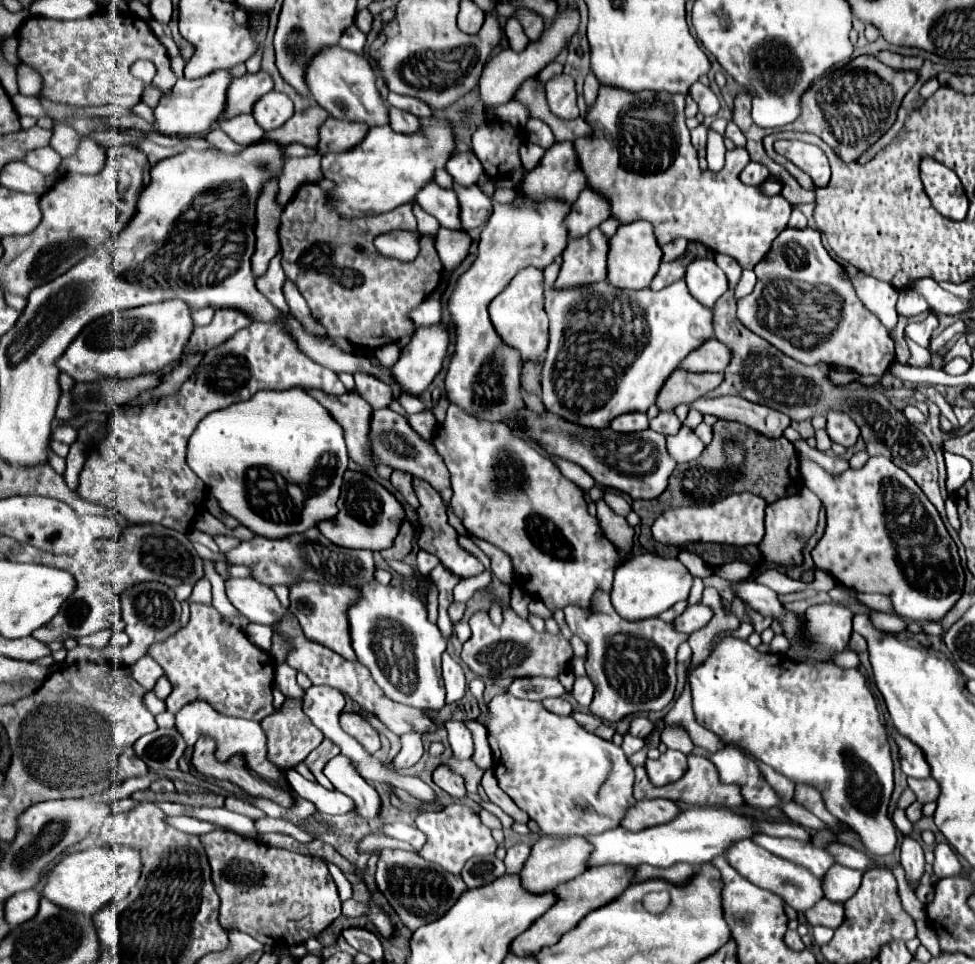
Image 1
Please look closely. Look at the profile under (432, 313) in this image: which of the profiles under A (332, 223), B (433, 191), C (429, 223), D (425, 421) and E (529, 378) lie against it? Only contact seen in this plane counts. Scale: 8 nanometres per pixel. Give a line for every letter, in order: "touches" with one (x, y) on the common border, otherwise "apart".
A: touches (417, 307)
B: apart
C: apart
D: apart
E: apart

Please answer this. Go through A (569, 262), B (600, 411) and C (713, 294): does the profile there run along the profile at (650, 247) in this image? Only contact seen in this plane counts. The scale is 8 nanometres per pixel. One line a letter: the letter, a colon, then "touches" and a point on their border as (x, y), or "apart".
A: touches (607, 259)
B: touches (625, 288)
C: apart

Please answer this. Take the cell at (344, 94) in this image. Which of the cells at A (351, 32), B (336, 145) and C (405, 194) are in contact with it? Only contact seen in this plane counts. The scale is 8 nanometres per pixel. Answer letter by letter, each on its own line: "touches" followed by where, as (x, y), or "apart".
A: touches (348, 49)
B: touches (350, 120)
C: touches (378, 125)

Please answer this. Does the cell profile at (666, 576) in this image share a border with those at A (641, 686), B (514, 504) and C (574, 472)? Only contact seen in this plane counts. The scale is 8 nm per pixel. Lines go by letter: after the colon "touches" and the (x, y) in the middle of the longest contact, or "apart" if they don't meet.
A: touches (623, 616)
B: touches (614, 573)
C: apart

